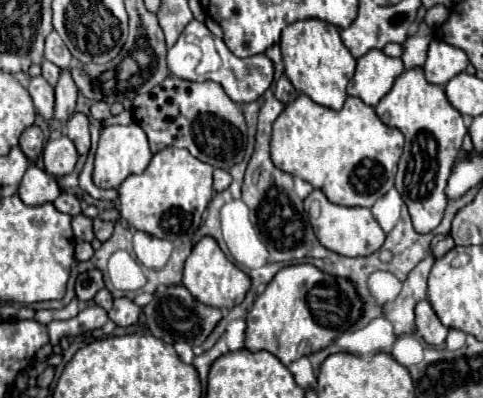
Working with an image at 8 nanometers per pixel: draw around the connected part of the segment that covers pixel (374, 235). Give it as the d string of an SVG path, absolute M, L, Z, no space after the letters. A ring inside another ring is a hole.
M315 189L307 199L305 199L305 211L311 215L311 225L313 231L319 239L319 243L343 257L365 257L381 249L385 241L385 233L373 219L371 211L365 207L343 207L331 203L319 189ZM319 205L319 213L311 211L311 207Z

